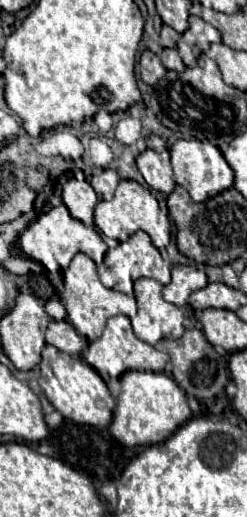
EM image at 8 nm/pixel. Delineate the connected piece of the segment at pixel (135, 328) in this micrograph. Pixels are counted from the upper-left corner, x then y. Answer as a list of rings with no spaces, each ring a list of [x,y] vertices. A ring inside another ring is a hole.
[[[138,278],[132,284],[132,296],[136,300],[136,316],[128,318],[132,332],[148,344],[156,344],[162,338],[178,340],[184,334],[184,314],[178,306],[162,298],[162,284],[152,278]]]

